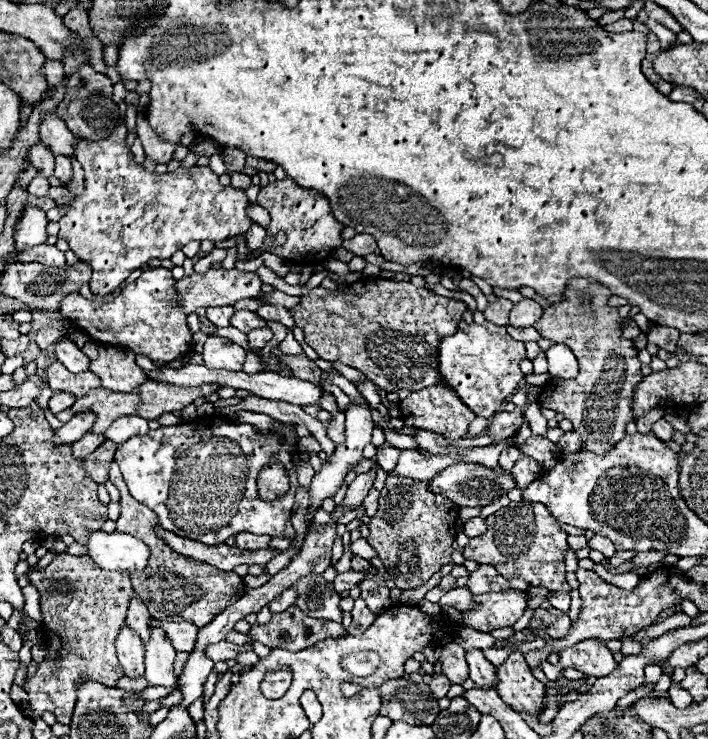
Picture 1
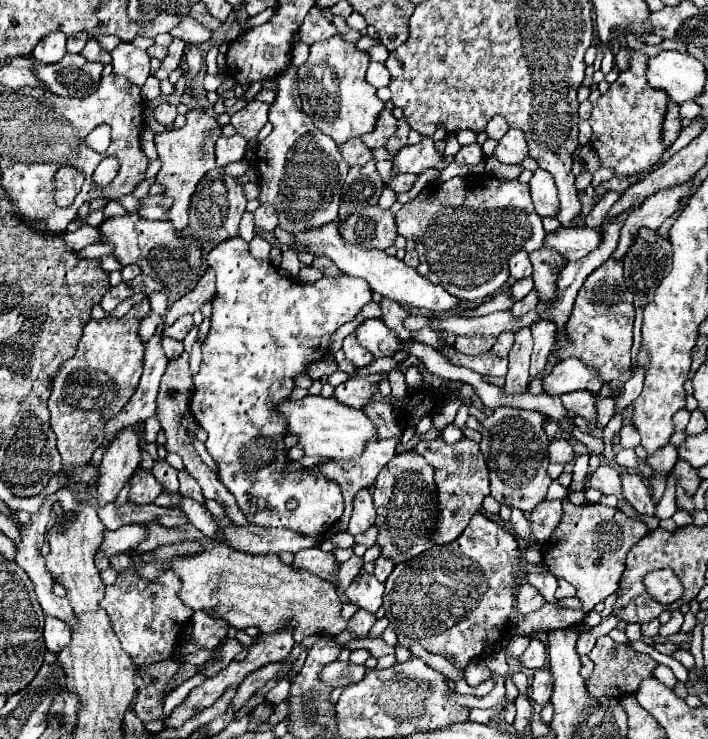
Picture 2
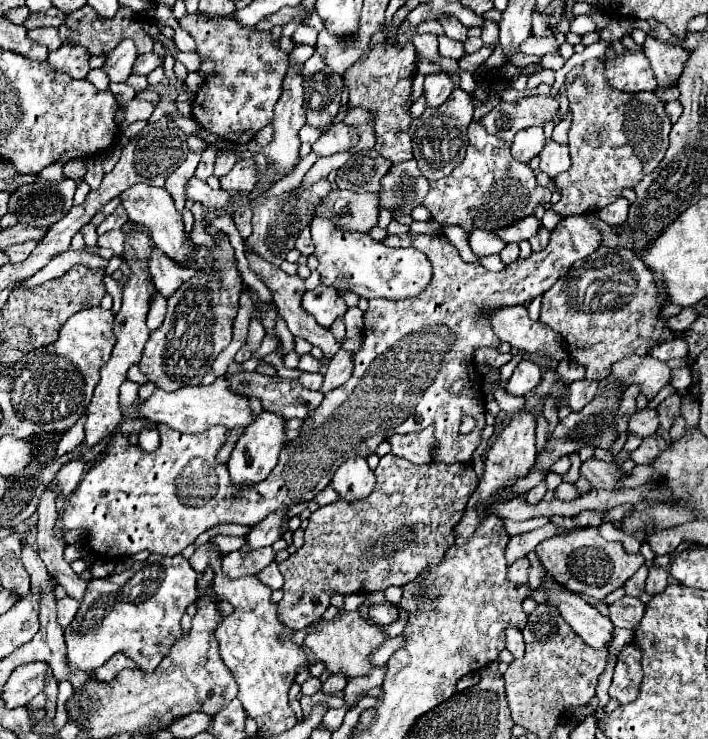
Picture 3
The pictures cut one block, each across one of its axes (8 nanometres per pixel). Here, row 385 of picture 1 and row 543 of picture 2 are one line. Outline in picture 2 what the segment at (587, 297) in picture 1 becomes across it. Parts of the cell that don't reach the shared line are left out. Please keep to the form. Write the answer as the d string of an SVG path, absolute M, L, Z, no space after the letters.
M568 498L562 500L564 516L560 526L554 530L550 540L542 546L544 564L556 578L564 578L576 586L576 596L582 600L582 612L588 614L598 602L608 594L618 590L622 570L626 570L626 554L632 550L634 542L640 542L648 528L622 514L618 508L604 504L572 504Z

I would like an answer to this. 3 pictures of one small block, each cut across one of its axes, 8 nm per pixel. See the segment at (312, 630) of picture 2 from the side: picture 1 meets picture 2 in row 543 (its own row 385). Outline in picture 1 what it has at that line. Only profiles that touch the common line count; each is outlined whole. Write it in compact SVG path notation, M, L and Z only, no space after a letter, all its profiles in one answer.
M152 380L146 382L146 384L142 384L142 386L136 388L134 392L112 392L112 390L106 390L106 388L96 388L94 392L90 392L90 396L78 398L76 404L72 406L72 412L74 412L74 414L78 414L78 412L94 412L94 414L96 414L96 422L94 422L94 426L92 426L92 432L104 434L106 428L108 428L118 416L124 416L124 414L134 412L136 416L146 416L148 420L156 420L156 418L162 416L164 412L182 410L184 406L192 404L196 398L208 396L208 394L216 392L218 388L220 388L218 384L204 384L204 386L184 388L184 386L174 386L174 384L164 384L164 382L152 382Z

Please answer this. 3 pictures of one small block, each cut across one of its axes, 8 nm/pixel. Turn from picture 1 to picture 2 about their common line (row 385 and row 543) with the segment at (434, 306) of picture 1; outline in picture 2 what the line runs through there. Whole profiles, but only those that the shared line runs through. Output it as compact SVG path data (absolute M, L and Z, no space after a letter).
M414 450L396 454L378 474L376 484L372 488L374 504L376 504L376 526L380 554L398 562L406 562L424 550L432 548L434 526L438 522L440 506L438 506L438 490L434 482L434 468L424 462L420 454Z

